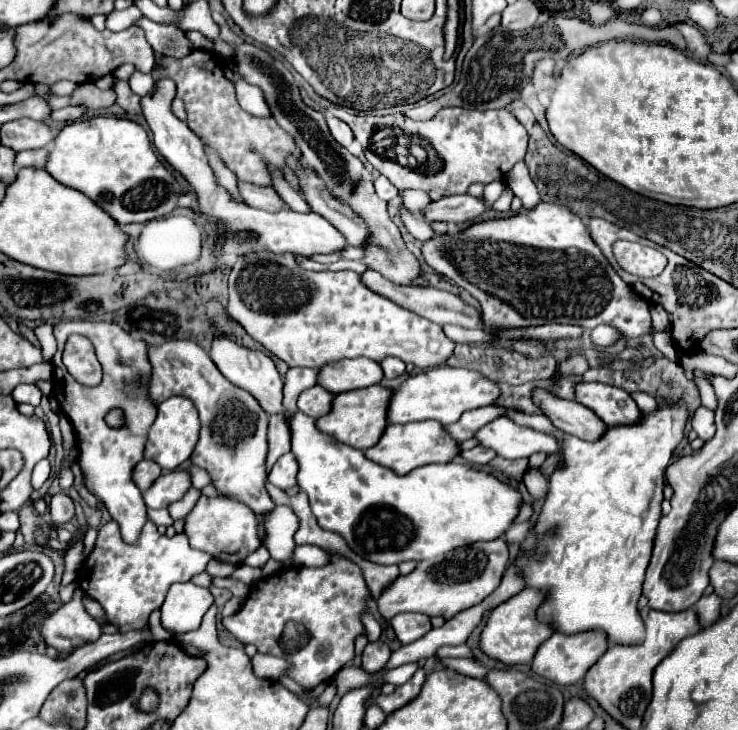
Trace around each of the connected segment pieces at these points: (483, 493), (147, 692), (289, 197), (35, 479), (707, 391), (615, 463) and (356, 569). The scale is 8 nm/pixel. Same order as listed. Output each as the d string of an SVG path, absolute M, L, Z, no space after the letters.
M302 412L290 418L292 430L292 454L298 460L298 486L308 494L312 514L324 530L338 532L348 546L376 564L400 564L406 560L426 560L442 552L450 552L458 546L476 540L494 540L502 536L514 522L520 506L520 494L502 484L488 472L472 470L462 462L428 464L412 470L410 474L398 476L390 468L384 468L364 456L362 450L348 448L336 442L332 436L316 430L314 420Z
M144 688L144 692L142 692L142 696L140 696L140 700L136 702L136 708L140 710L140 712L152 712L156 706L158 706L158 692L154 690L154 688Z
M272 172L272 176L274 176L274 188L280 194L280 198L288 204L288 208L292 208L296 212L310 212L308 202L304 200L304 196L300 196L298 190L288 186L288 182L282 178L280 172Z
M48 460L38 462L34 466L34 472L32 472L32 488L38 490L48 480L48 476L50 476L50 464L48 464Z
M695 377L696 384L700 388L700 398L702 398L702 404L708 406L710 410L716 408L716 396L714 396L714 390L712 386L706 382L703 378Z
M676 404L676 406L664 406L664 408L658 408L654 414L646 414L644 420L640 424L634 424L634 426L610 426L608 432L604 434L604 438L596 440L596 442L584 442L576 436L568 436L566 432L560 432L546 416L542 414L524 414L524 412L518 412L518 410L508 410L504 412L506 418L510 418L512 422L520 424L520 426L526 426L526 428L536 428L540 432L548 432L552 436L556 436L556 440L560 440L560 446L562 446L562 456L564 456L564 462L566 462L566 468L564 470L556 470L552 476L550 476L550 492L542 504L542 510L538 514L538 520L536 520L536 526L534 526L534 534L536 534L536 546L532 548L532 552L524 552L522 556L516 558L514 566L516 566L516 572L520 574L520 578L524 580L526 588L536 588L544 594L544 600L542 604L536 608L536 620L548 624L554 632L560 632L560 634L578 634L578 632L590 632L590 630L602 630L606 634L606 640L608 644L622 644L622 646L636 646L636 644L642 644L644 642L644 622L640 618L640 612L636 608L638 604L638 598L642 594L642 582L644 582L644 572L646 572L646 566L648 566L648 560L650 560L650 552L652 552L652 542L654 542L654 536L656 536L656 526L658 526L658 520L660 520L660 502L662 502L662 490L664 490L664 470L678 446L678 442L684 438L682 430L684 430L684 422L688 418L686 414L686 408L682 404Z
M328 554L330 562L326 566L300 566L300 568L286 568L276 572L270 578L264 578L254 586L244 602L244 606L230 618L226 618L222 624L236 640L242 644L254 644L260 654L270 654L286 660L290 666L286 670L286 676L296 680L302 688L312 690L314 686L330 680L344 664L348 664L354 658L354 642L358 636L366 634L366 628L362 624L362 614L368 612L368 596L370 590L364 584L364 574L360 572L360 566L346 556L340 554Z

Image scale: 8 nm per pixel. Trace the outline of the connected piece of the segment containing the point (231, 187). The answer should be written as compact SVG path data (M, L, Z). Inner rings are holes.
M204 148L204 150L206 150L206 156L208 156L208 162L210 162L210 166L212 166L212 170L214 170L216 178L218 178L218 184L222 184L236 200L240 200L238 190L236 190L236 174L230 172L230 170L220 162L220 158L216 156L216 152L212 152L210 148Z

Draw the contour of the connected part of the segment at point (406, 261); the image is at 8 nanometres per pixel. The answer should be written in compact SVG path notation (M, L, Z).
M370 172L364 174L362 182L358 184L356 192L354 192L354 198L352 198L352 210L368 224L368 244L364 244L364 258L362 262L372 268L372 270L378 270L380 274L384 274L384 278L388 278L390 282L394 284L400 284L400 286L414 286L414 280L420 276L420 264L416 260L416 256L406 248L404 240L402 240L402 234L398 230L398 226L390 220L388 216L388 210L386 210L386 202L382 202L376 192L374 192L374 186L372 186L372 176Z

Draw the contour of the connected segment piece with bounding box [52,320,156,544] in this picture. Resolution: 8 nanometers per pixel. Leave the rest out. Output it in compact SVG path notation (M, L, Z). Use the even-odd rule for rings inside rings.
M58 322L54 326L54 334L58 340L58 352L52 358L54 368L54 398L58 400L62 412L70 418L76 440L78 440L78 464L86 476L86 488L100 496L110 512L112 520L118 522L120 534L126 544L136 544L140 538L142 526L148 522L146 506L140 490L132 482L132 468L142 460L142 450L146 442L148 428L156 418L156 406L146 398L146 380L150 376L150 364L146 358L146 344L142 340L130 338L116 322ZM70 334L82 334L92 340L96 348L96 356L102 364L104 378L112 378L112 384L100 382L96 388L86 388L78 384L62 364L64 342ZM112 408L122 408L126 416L126 426L120 430L112 430L106 426L104 416Z

